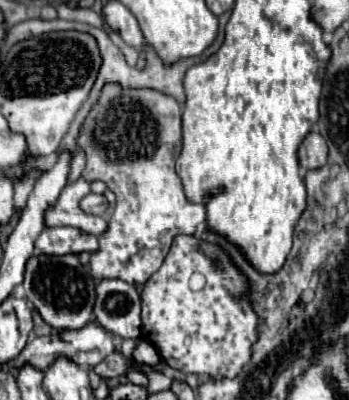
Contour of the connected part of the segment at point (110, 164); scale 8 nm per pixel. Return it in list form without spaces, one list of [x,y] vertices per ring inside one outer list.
[[[110,88],[102,90],[100,100],[88,114],[80,138],[80,150],[86,152],[88,162],[82,172],[86,182],[102,180],[114,194],[116,206],[108,216],[108,230],[98,238],[100,250],[90,256],[90,272],[96,280],[124,280],[134,286],[142,286],[162,264],[174,236],[194,234],[206,220],[204,204],[194,204],[186,198],[180,176],[174,170],[174,162],[182,148],[182,112],[172,96],[154,90],[126,90]]]

